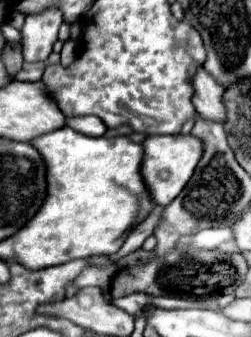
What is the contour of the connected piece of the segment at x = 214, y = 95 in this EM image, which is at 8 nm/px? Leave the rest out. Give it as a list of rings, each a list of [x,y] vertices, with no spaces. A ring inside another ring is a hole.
[[[200,65],[200,69],[194,73],[192,85],[194,85],[192,103],[196,105],[200,117],[224,123],[224,105],[222,105],[224,87],[204,69],[204,65]]]

